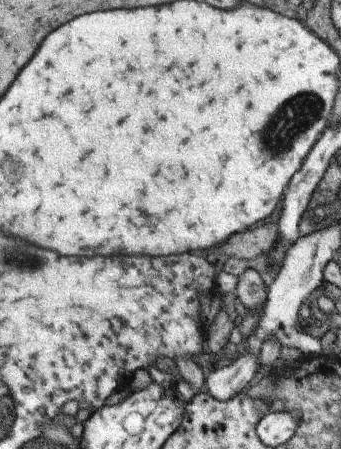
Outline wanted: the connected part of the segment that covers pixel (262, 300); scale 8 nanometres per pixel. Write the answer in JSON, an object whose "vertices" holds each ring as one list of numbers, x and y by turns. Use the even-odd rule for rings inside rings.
{"vertices":[[249,268,238,277,235,295,244,305,246,310,262,310,266,306,267,285,263,275,255,269]]}

